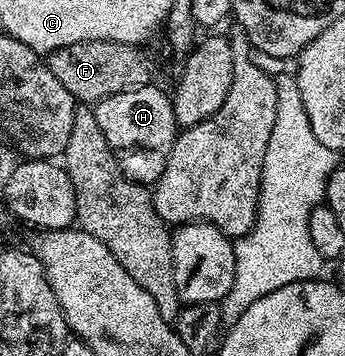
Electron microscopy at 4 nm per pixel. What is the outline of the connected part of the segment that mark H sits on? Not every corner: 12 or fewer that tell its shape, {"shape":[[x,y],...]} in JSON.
{"shape":[[149,83],[93,105],[122,172],[160,178],[180,131]]}

